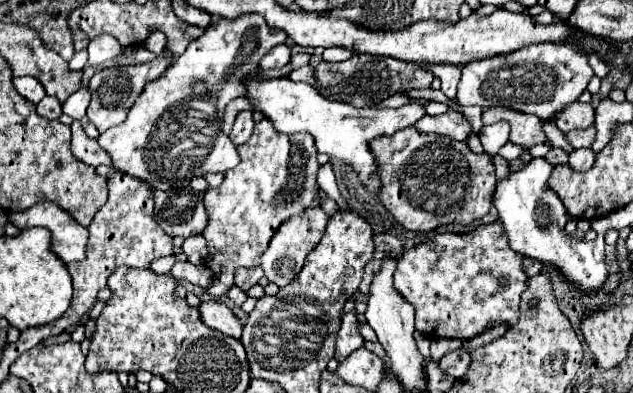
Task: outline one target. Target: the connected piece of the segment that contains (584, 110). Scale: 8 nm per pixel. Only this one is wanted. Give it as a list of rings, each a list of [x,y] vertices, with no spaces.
[[[573,101],[555,115],[555,123],[563,133],[571,129],[587,129],[593,125],[593,119],[595,119],[595,109],[591,107],[591,103],[581,103],[581,101]]]

